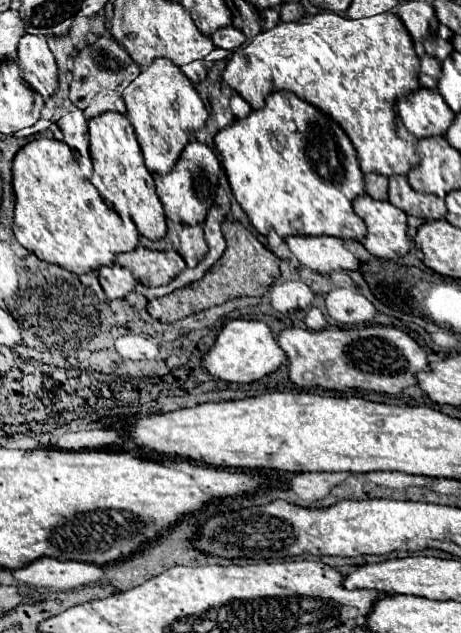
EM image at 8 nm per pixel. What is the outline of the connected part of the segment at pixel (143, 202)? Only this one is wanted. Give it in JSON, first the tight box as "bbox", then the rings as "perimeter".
{"bbox":[89,112,167,240],"perimeter":[[[105,112],[89,120],[89,154],[93,162],[91,184],[99,190],[103,202],[113,208],[123,222],[131,222],[137,234],[151,240],[161,240],[167,232],[163,204],[157,198],[151,172],[143,164],[143,154],[135,138],[135,130],[127,116],[119,112]]]}

